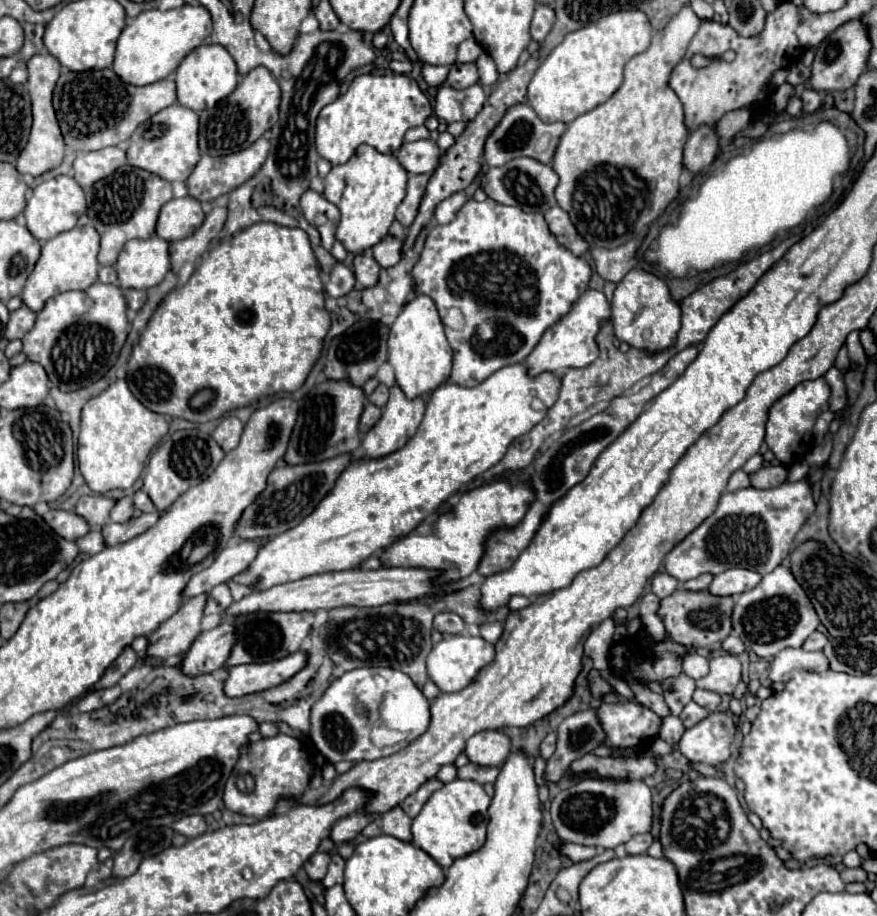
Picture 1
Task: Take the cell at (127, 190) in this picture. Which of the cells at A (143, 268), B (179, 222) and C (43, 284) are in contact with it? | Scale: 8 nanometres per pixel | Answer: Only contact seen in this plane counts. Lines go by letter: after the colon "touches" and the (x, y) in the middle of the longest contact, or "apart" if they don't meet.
A: touches (129, 240)
B: touches (159, 212)
C: touches (99, 243)

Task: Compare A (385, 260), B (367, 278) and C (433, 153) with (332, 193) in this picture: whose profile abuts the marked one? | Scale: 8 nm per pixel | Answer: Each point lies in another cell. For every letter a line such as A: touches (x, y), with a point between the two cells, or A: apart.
A: touches (378, 242)
B: touches (362, 251)
C: touches (401, 164)

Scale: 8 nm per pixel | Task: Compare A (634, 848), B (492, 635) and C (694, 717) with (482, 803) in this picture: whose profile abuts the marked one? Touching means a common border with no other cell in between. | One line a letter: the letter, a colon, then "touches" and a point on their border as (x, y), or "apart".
A: apart
B: apart
C: apart

